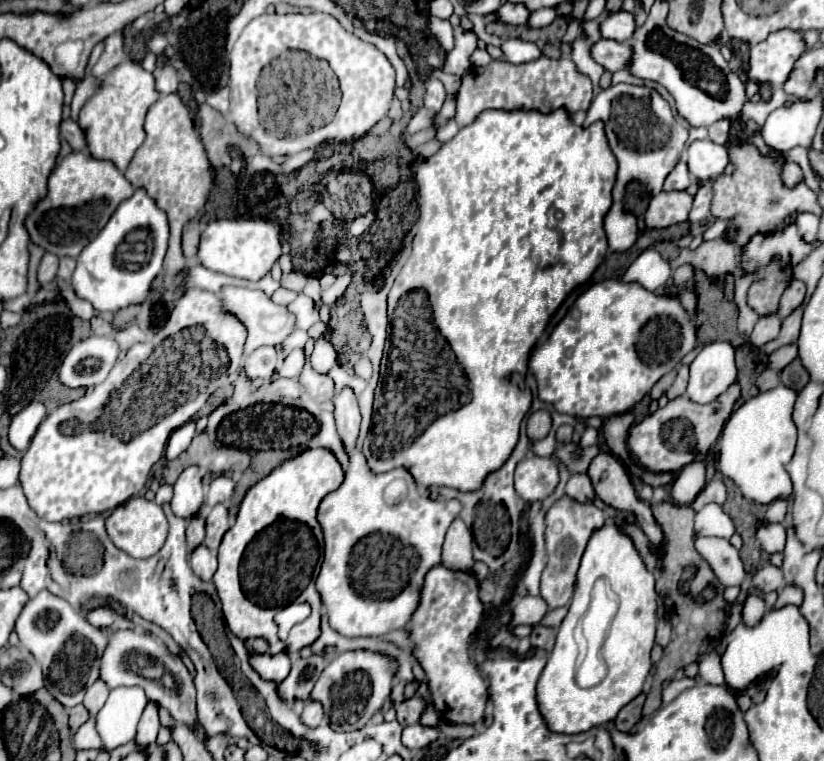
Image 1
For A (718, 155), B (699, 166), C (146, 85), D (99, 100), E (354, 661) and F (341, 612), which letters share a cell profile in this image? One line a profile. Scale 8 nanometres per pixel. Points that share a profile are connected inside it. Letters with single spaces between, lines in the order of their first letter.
A B
C D
E
F

